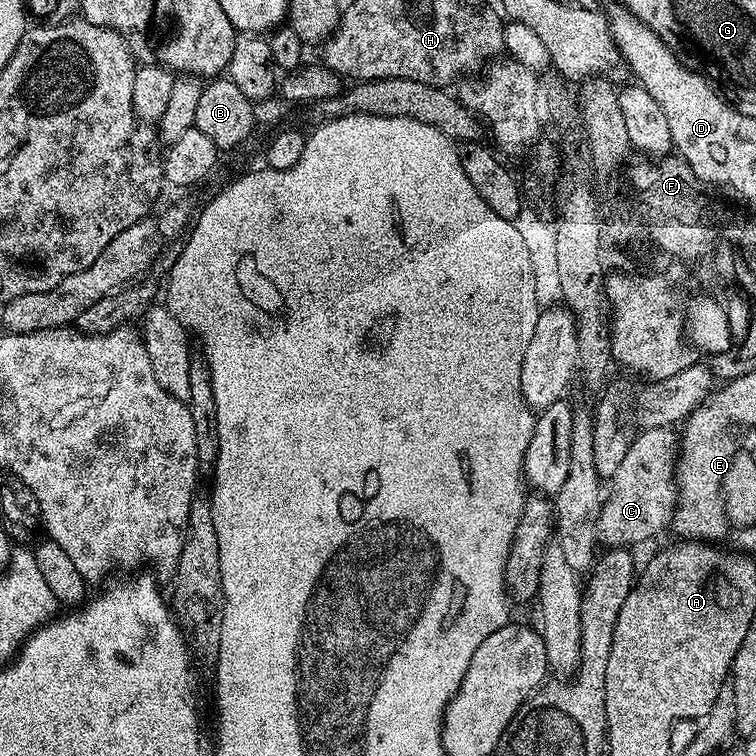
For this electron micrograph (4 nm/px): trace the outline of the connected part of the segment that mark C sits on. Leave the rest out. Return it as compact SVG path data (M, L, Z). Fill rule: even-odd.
M650 428L641 431L640 437L631 441L622 464L610 479L612 489L607 489L597 522L599 543L608 548L633 546L639 540L648 540L667 529L672 522L676 506L674 477L678 461L678 448L668 428Z

